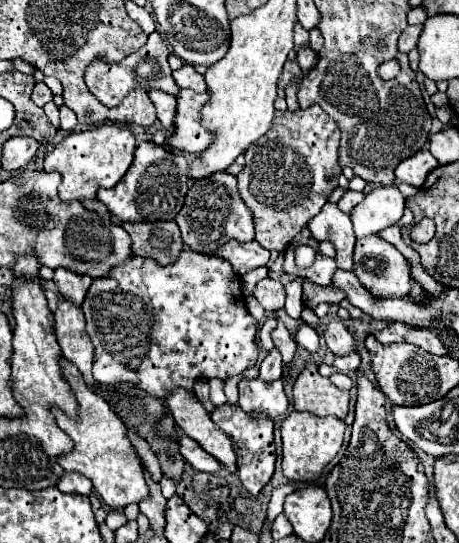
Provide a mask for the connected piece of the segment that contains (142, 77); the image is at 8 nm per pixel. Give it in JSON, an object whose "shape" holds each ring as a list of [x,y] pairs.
{"shape":[[[155,31],[149,35],[149,41],[145,47],[141,47],[137,53],[129,55],[121,63],[107,63],[103,59],[93,59],[85,71],[87,89],[91,89],[91,95],[95,95],[95,99],[99,99],[99,103],[103,103],[105,107],[117,107],[123,101],[123,97],[137,87],[141,87],[145,91],[163,89],[171,95],[177,95],[179,87],[175,85],[175,81],[171,77],[171,67],[167,63],[167,57],[169,57],[167,45],[161,39],[161,35]]]}

